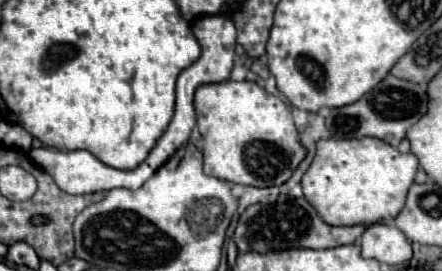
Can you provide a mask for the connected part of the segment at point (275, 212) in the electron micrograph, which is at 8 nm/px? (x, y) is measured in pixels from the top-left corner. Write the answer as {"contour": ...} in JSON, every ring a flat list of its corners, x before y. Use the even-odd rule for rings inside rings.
{"contour":[[280,194,274,204,268,206,254,204,242,212,234,232,234,242,240,252,260,252,260,254,282,250,282,242,284,250,296,250,296,248,326,250,342,244,354,244,362,232,364,226,344,226,344,228,328,226,304,198,292,198,290,194]]}

